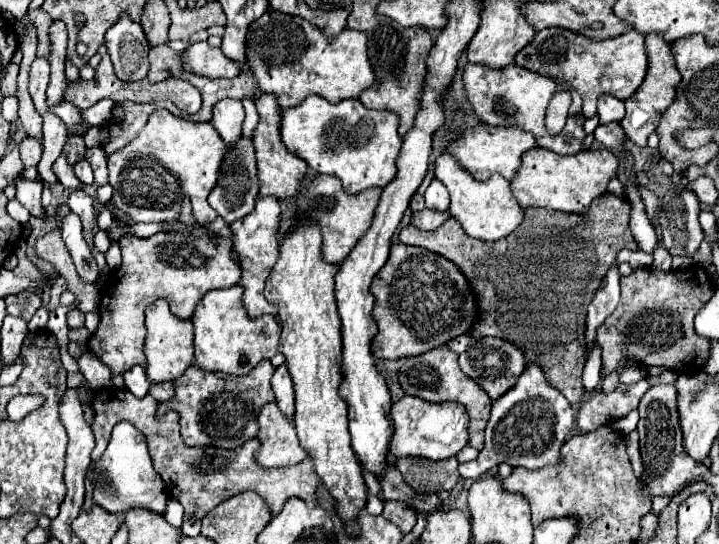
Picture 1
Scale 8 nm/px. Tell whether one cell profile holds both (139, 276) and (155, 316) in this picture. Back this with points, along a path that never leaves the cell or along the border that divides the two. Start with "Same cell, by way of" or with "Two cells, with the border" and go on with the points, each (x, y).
Two cells, with the border (146, 355), (143, 351), (143, 345), (146, 342), (147, 334), (146, 308), (150, 304), (159, 299), (167, 300), (174, 316), (184, 320), (190, 319)

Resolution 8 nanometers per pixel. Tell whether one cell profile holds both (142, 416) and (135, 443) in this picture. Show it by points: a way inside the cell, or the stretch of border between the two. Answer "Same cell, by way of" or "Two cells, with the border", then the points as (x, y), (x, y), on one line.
Two cells, with the border (108, 447), (114, 426), (118, 422), (130, 422), (130, 424), (133, 424), (146, 436), (148, 452), (150, 453), (153, 465)

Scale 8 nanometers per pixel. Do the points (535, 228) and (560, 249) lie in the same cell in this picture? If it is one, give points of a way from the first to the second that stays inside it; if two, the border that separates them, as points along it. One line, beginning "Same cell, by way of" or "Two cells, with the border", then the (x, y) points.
Same cell, by way of (546, 242)

